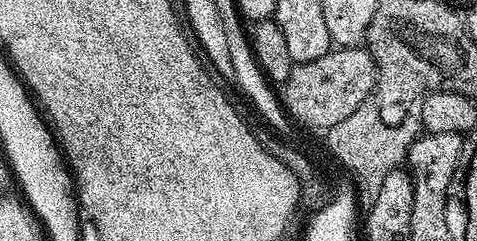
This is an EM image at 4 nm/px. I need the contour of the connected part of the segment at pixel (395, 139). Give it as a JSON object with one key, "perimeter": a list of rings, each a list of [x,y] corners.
{"perimeter":[[[368,100],[353,112],[353,116],[345,116],[343,125],[332,130],[331,144],[342,154],[344,161],[352,166],[360,180],[360,200],[358,205],[369,208],[381,192],[379,178],[385,180],[389,172],[400,169],[404,165],[407,149],[410,148],[417,131],[411,126],[390,126],[383,119],[383,114],[374,106],[374,101]]]}

